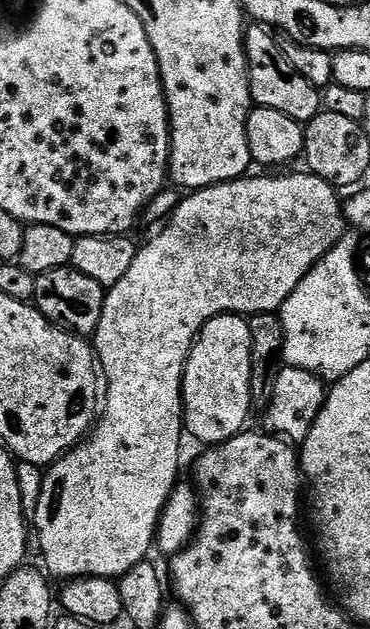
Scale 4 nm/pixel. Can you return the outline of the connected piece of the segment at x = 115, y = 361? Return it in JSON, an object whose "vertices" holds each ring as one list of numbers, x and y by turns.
{"vertices":[[278,172,275,178,250,178,251,176,243,176,240,178,235,178,233,182,221,182,215,186,209,186,203,190,196,190,190,193,187,193,185,197,181,199,178,203,178,207,174,210,173,214,170,215,168,219,168,225,170,227,167,230,162,230,154,239,151,240,147,246,143,245,138,251,136,260,132,260,132,268,128,268,128,272,124,275,124,280,120,280,114,286,109,287,108,293,106,295,106,303,104,304,104,312,100,316,100,324,98,329,94,331,92,335,92,349,96,355,97,361,100,363,101,373,104,375,104,382,106,382,110,387,105,387,104,394,106,398,106,407,101,407,100,417,95,421,91,431,78,443,77,446,74,446,67,452,63,454,62,457,56,459,55,462,51,462,48,469,43,473,42,476,42,487,40,488,40,504,36,508,36,512,32,516,32,526,38,529,38,546,42,549,42,558,46,561,46,566,44,565,44,570,51,579,57,580,57,578,62,578,61,580,73,580,75,578,108,578,111,580,117,580,123,578,125,574,132,568,136,568,136,564,147,561,151,557,152,551,156,546,156,539,158,537,158,521,160,516,164,512,166,507,167,500,170,499,170,494,173,492,175,486,179,485,180,478,178,478,178,453,182,450,182,438,184,439,184,419,182,416,182,377,184,376,184,368,186,367,186,358,190,355,190,350,194,346,194,339,198,337,200,331,202,331,202,326,208,324,208,320,212,320,216,316,221,314,241,314,243,316,253,316,256,314,272,314,278,311,281,311,284,300,288,300,288,296,292,296,292,292,296,292,296,284,300,284,300,280,304,280,304,276,308,276,308,272,313,268,316,263,324,257,325,254,341,238,347,237,348,227,346,225,345,218,342,217,342,203,343,199,338,198,339,191,333,186,329,186,324,180,320,180,315,174,309,172,301,172,302,174,286,174,290,172]]}

